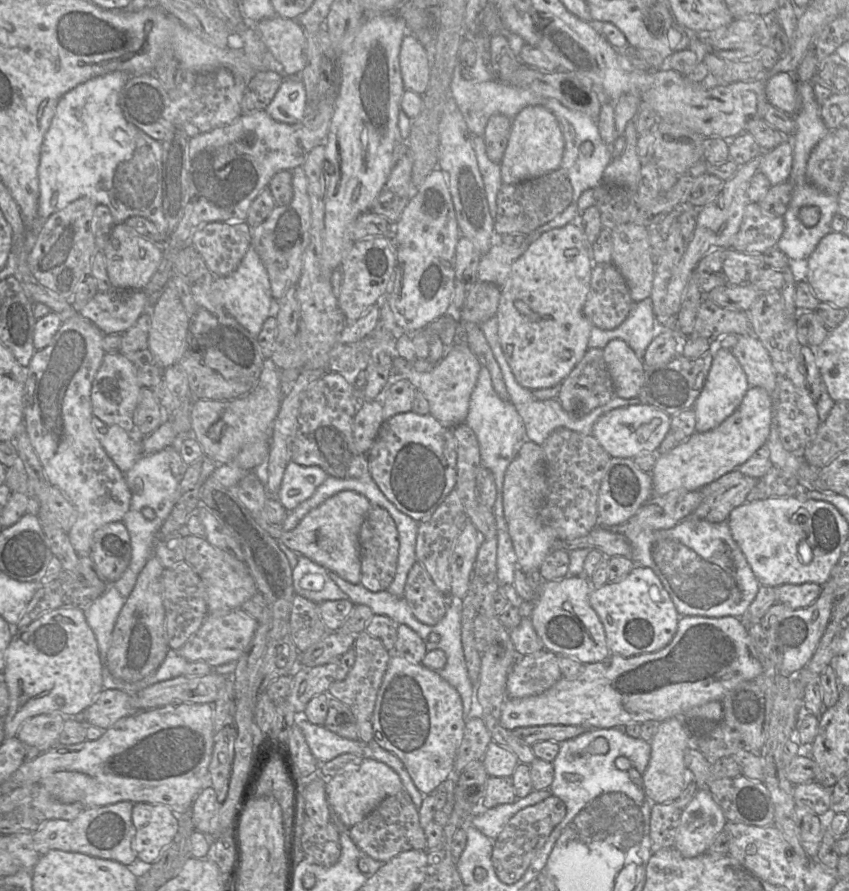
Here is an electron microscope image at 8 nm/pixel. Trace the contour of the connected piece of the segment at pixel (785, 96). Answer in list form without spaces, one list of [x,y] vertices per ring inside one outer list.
[[[781,72],[770,77],[766,83],[766,97],[771,105],[794,116],[801,99],[793,73]]]

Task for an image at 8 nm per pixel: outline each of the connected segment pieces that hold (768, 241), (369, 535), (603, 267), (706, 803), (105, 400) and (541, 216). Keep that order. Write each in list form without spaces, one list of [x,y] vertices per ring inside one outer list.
[[[749,202],[732,249],[743,253],[763,254],[766,250],[777,246],[783,231],[782,216],[771,215],[758,203]]]
[[[370,505],[359,532],[361,580],[371,592],[388,589],[396,575],[399,556],[399,536],[395,522],[389,512],[377,505]]]
[[[611,262],[594,264],[584,314],[593,326],[613,330],[627,318],[632,299],[627,283]]]
[[[700,788],[682,810],[674,848],[686,858],[703,855],[726,823],[723,811],[711,793]]]
[[[105,353],[92,382],[91,407],[94,416],[108,425],[118,425],[125,431],[134,429],[133,414],[141,390],[133,364],[121,353]]]
[[[562,169],[514,184],[501,184],[497,193],[497,215],[494,229],[498,235],[508,233],[530,234],[538,227],[553,220],[572,202],[573,188]]]

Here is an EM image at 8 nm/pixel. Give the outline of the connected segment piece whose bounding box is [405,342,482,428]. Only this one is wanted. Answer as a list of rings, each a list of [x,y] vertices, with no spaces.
[[[454,343],[447,347],[444,357],[428,372],[418,372],[409,368],[405,379],[420,390],[429,403],[431,414],[443,427],[454,428],[464,423],[468,415],[470,397],[476,385],[481,363],[470,350],[468,344]]]

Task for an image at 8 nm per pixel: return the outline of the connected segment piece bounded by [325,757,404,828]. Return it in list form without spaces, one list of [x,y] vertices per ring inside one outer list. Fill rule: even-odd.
[[[366,757],[360,765],[328,778],[325,788],[332,812],[343,825],[351,828],[364,820],[386,797],[397,794],[404,787],[399,775],[391,767]]]

